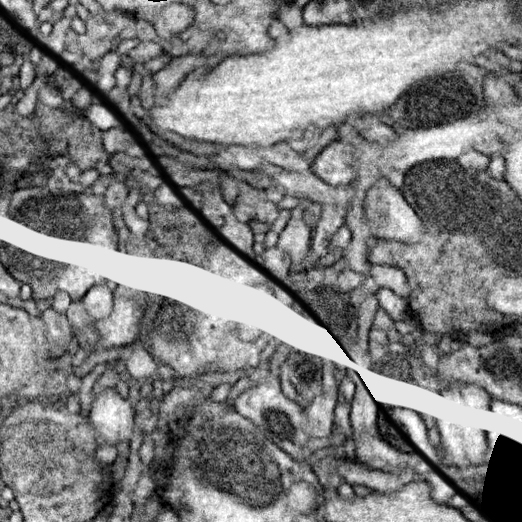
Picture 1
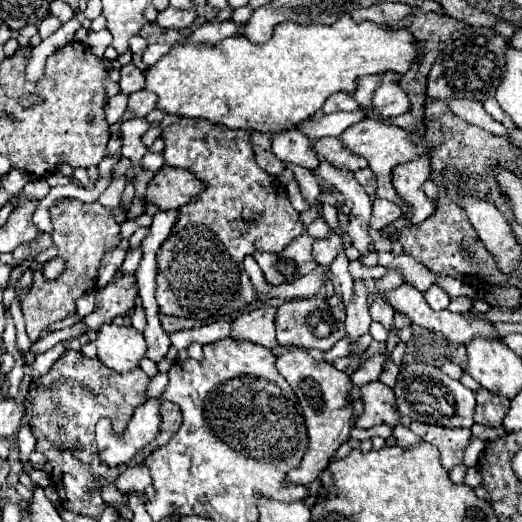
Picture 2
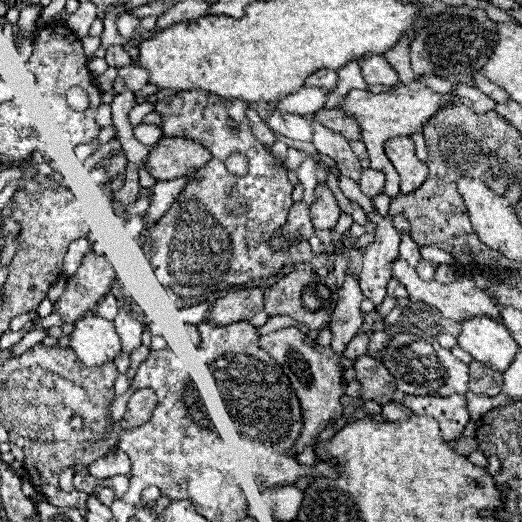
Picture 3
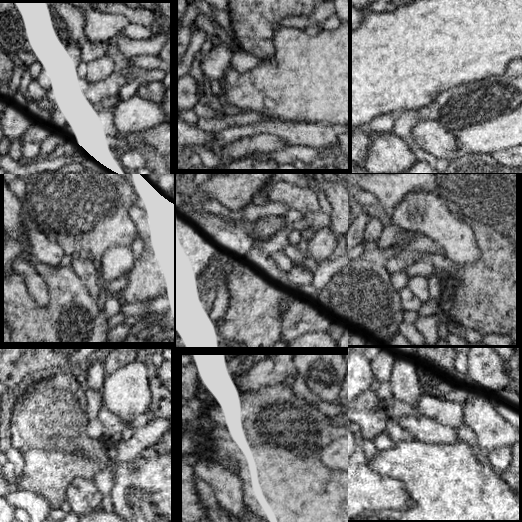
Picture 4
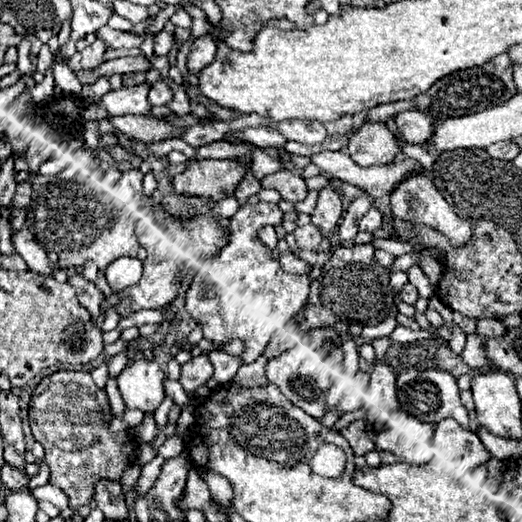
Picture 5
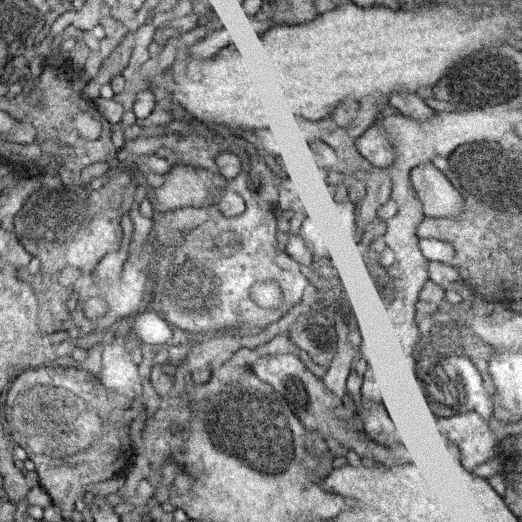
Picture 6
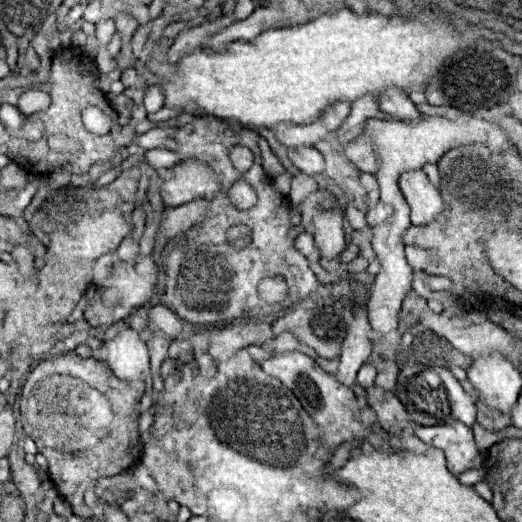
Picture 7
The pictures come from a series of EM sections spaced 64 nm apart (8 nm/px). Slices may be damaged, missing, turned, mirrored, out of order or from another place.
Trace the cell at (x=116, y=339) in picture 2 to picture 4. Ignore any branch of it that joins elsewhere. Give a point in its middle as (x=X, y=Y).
(x=127, y=390)

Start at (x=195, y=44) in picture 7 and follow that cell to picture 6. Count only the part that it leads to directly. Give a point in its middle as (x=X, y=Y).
(x=158, y=65)

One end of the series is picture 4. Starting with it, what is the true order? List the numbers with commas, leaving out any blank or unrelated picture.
4, 5, 1, 6, 7, 3, 2

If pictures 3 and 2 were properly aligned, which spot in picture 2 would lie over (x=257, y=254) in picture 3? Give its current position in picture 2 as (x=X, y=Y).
(x=262, y=283)

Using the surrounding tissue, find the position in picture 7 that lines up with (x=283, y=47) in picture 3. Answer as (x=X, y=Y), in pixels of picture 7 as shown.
(x=300, y=73)

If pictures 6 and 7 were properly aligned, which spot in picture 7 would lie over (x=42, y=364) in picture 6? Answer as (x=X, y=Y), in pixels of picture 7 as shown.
(x=61, y=353)

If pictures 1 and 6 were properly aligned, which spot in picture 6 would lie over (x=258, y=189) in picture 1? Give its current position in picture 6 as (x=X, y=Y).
(x=281, y=177)

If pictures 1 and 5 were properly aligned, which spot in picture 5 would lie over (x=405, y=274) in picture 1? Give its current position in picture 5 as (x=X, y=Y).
(x=434, y=255)

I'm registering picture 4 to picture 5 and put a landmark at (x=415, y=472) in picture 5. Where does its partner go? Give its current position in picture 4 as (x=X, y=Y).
(x=428, y=450)

